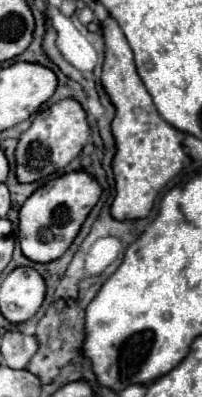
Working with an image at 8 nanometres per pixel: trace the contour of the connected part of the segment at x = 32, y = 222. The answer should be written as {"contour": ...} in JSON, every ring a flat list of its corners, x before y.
{"contour":[[84,170,62,174,52,182,40,186,20,208,18,242,24,256,34,262,52,262,60,258,78,236,86,216,98,204,100,196,102,196,102,186,92,174]]}

